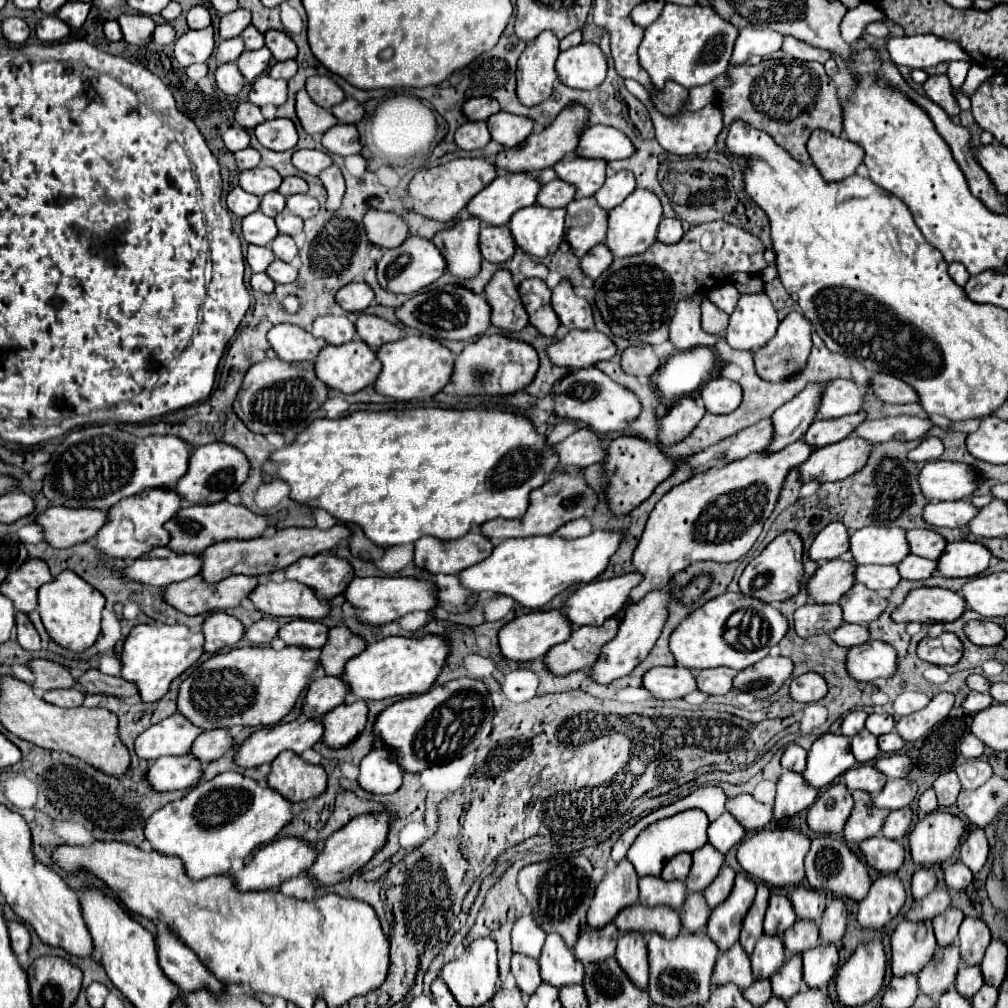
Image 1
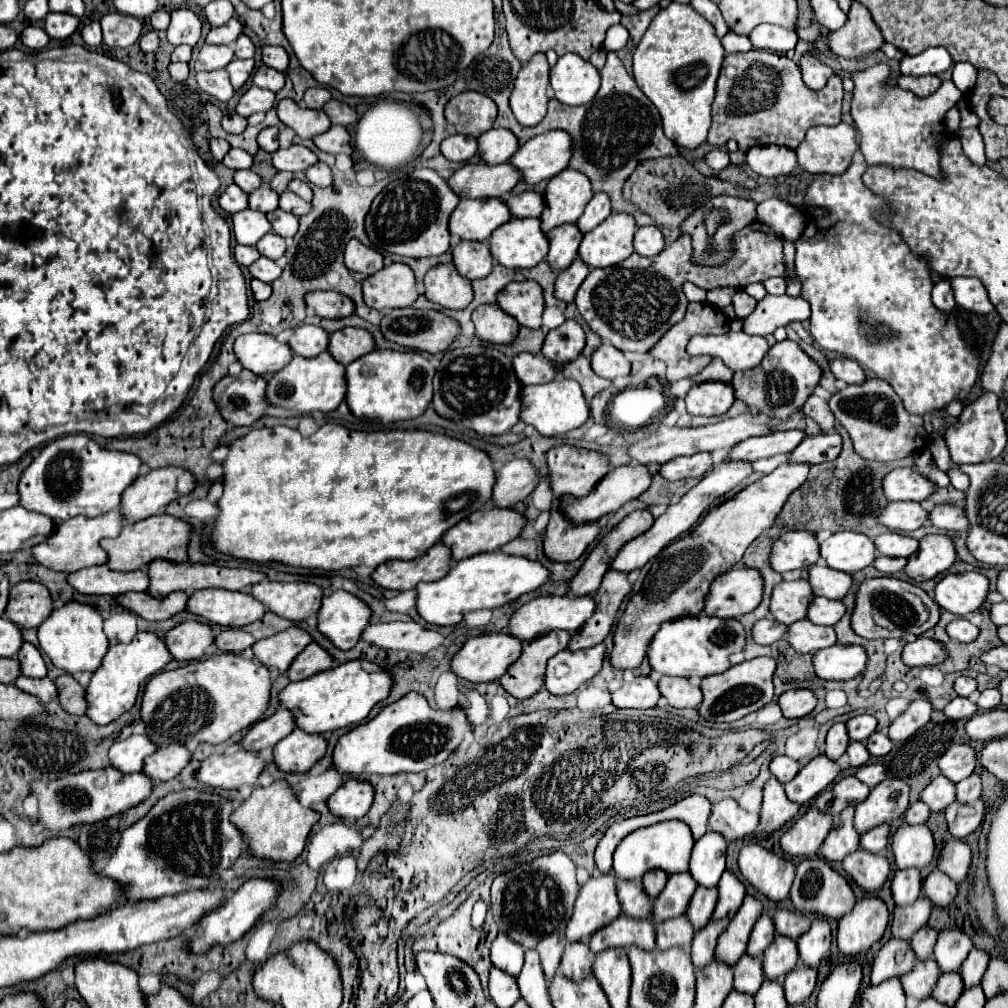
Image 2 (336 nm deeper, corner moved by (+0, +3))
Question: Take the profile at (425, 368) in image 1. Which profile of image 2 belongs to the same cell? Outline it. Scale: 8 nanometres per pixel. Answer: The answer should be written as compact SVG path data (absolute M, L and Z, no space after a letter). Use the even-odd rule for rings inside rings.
M372 351L346 367L346 403L354 417L376 419L382 425L416 419L432 401L434 367L420 353Z

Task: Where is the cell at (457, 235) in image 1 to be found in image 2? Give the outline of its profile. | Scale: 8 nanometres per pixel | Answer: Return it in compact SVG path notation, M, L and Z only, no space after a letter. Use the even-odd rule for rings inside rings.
M454 265L432 267L424 277L424 287L426 299L444 309L460 311L472 303L472 285L458 275Z

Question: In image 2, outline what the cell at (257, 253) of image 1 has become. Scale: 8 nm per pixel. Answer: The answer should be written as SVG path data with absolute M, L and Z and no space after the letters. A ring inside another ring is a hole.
M236 245L234 247L234 259L238 261L238 265L252 265L256 259L260 257L256 247L246 247L246 245Z

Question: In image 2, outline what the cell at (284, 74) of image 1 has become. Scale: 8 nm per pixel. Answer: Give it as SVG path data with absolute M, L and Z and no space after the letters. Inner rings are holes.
M262 65L254 77L252 77L252 83L256 87L262 87L262 89L268 89L268 91L274 91L278 93L282 87L284 87L284 75L276 69L268 69L266 65Z

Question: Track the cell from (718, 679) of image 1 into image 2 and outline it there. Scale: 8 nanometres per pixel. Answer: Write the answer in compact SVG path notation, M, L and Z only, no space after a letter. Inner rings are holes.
M662 677L658 681L658 689L662 697L668 701L668 707L674 709L696 709L702 703L700 687L686 677Z

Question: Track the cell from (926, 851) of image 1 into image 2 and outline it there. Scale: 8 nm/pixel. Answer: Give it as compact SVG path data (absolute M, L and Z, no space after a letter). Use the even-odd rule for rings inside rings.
M900 825L892 837L892 853L898 869L926 867L934 857L934 837L926 825Z

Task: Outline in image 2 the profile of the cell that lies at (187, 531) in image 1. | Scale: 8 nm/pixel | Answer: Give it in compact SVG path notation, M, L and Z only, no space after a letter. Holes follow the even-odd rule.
M152 515L148 519L128 523L122 527L120 535L114 539L102 539L100 547L108 553L108 567L112 571L136 571L144 569L152 559L168 559L172 563L186 561L186 545L190 539L192 527L172 515Z

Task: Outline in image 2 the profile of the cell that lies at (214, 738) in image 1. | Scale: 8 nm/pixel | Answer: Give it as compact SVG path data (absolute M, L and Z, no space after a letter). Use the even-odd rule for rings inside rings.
M172 743L168 747L160 747L148 759L144 759L142 771L148 773L148 777L154 783L168 781L168 779L174 779L188 765L190 757L192 755L186 747Z

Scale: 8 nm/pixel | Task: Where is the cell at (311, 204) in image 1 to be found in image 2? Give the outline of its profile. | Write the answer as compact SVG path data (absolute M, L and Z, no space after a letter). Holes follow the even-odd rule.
M284 191L282 195L280 195L280 205L278 205L282 211L290 211L290 213L294 213L296 217L302 217L302 215L306 215L310 209L312 209L312 205L308 203L308 201L304 201L304 199L300 199L298 195L294 195L292 191Z

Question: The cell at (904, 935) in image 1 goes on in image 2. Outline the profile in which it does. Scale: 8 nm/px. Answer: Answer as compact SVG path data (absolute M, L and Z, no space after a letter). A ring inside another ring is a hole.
M890 939L888 943L882 945L878 955L874 957L870 983L878 985L886 979L900 977L900 975L908 973L914 967L914 963L916 963L916 957L914 957L908 941Z

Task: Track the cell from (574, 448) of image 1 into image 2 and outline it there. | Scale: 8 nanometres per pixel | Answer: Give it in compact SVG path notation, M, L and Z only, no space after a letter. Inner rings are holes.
M514 459L496 471L496 483L492 489L492 505L514 507L526 499L538 483L534 467L526 459Z

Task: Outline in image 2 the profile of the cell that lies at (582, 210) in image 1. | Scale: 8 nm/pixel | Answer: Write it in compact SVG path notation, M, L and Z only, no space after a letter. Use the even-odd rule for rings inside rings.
M560 225L548 231L546 239L550 243L550 251L546 257L548 265L552 267L552 271L564 271L576 259L582 233L576 225Z

